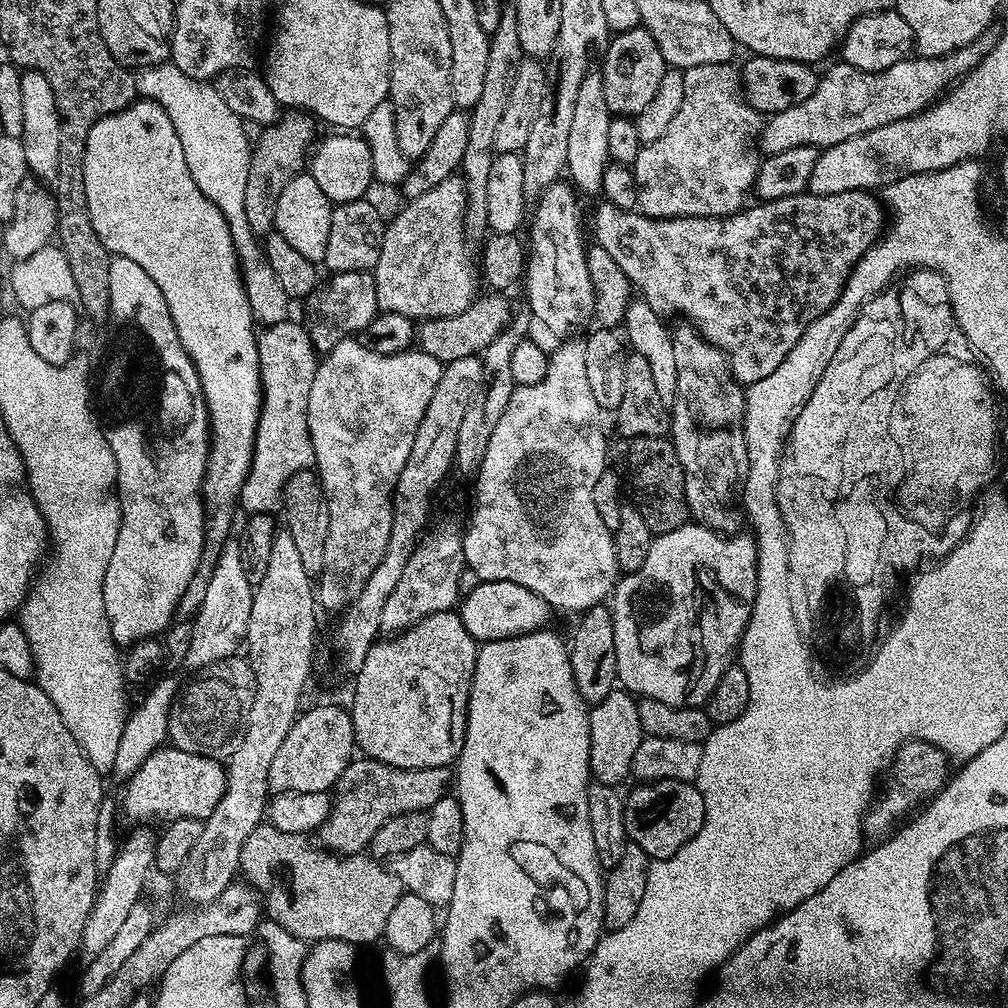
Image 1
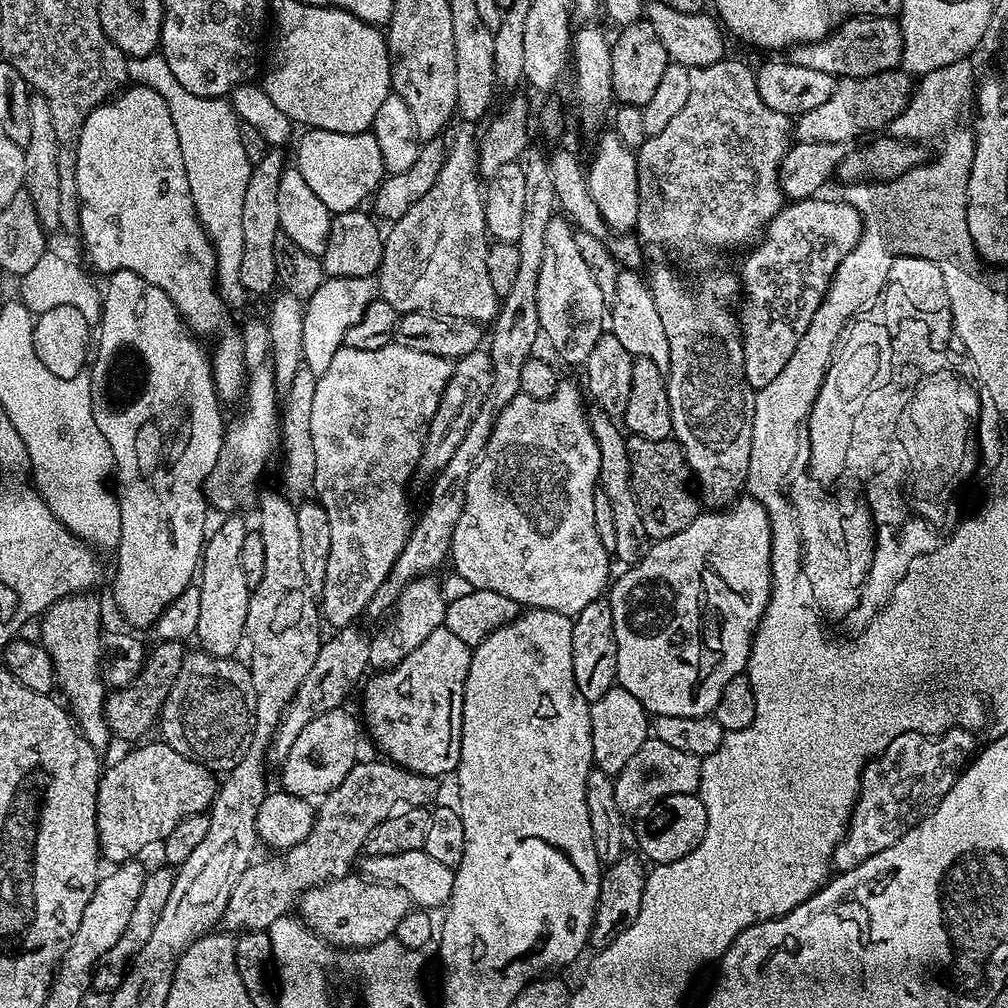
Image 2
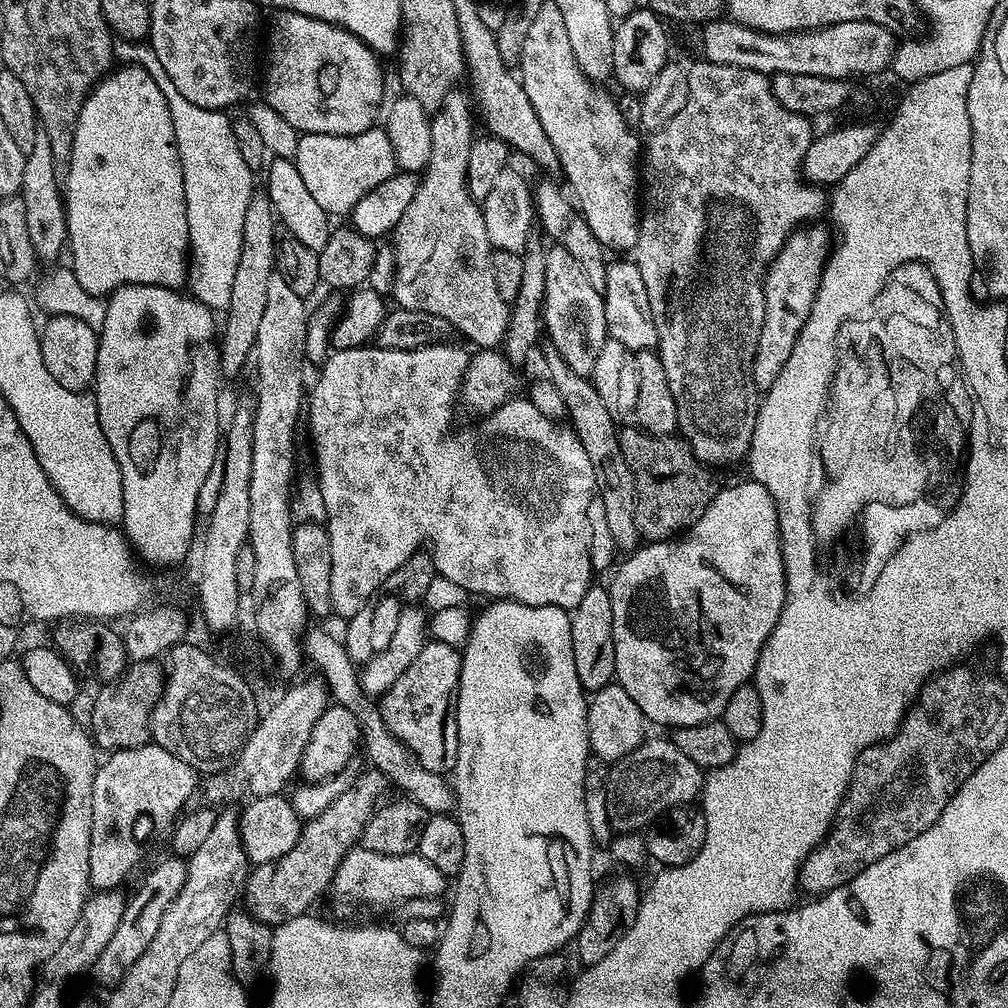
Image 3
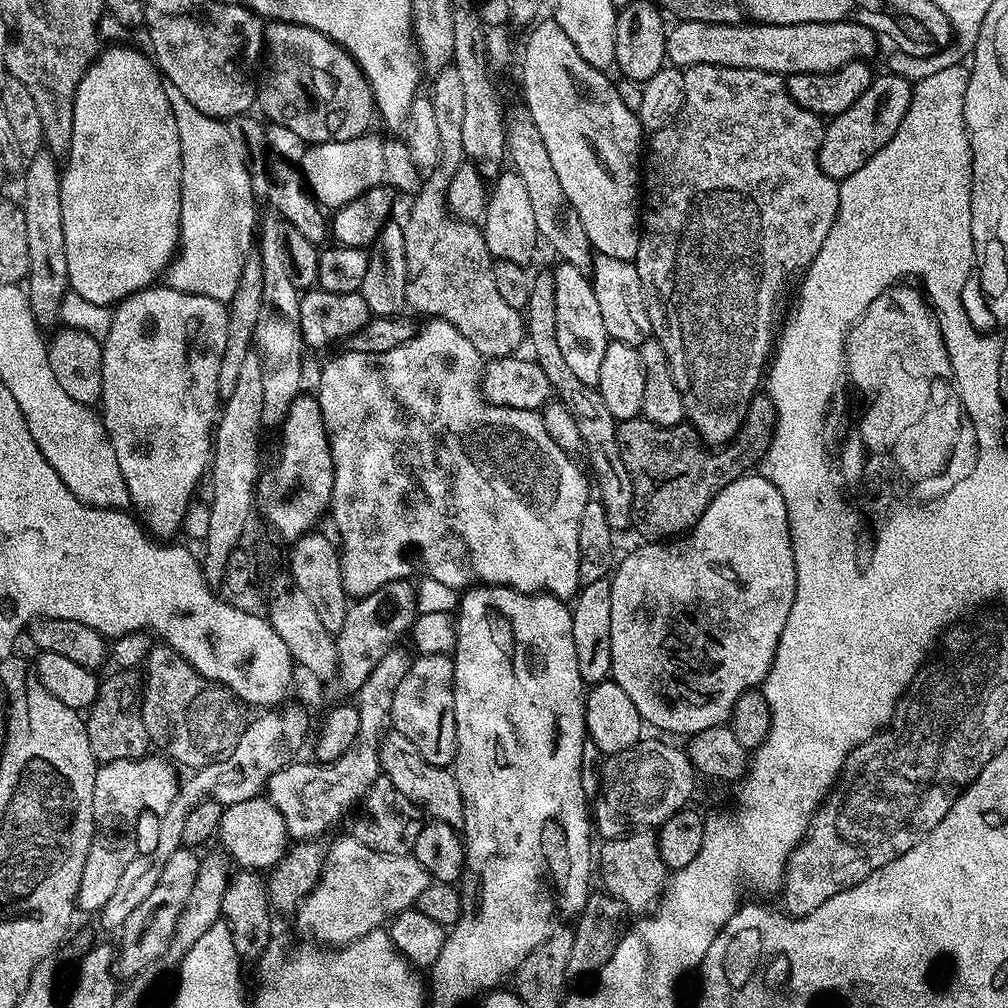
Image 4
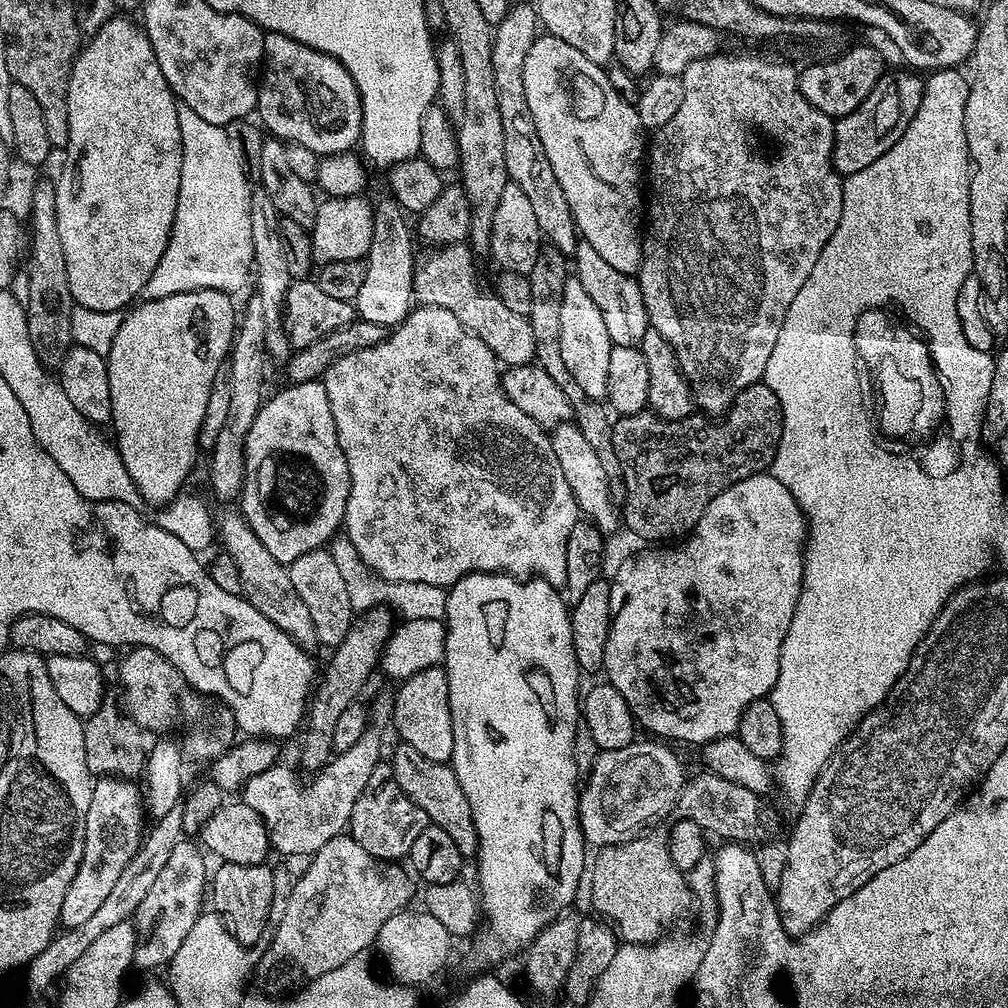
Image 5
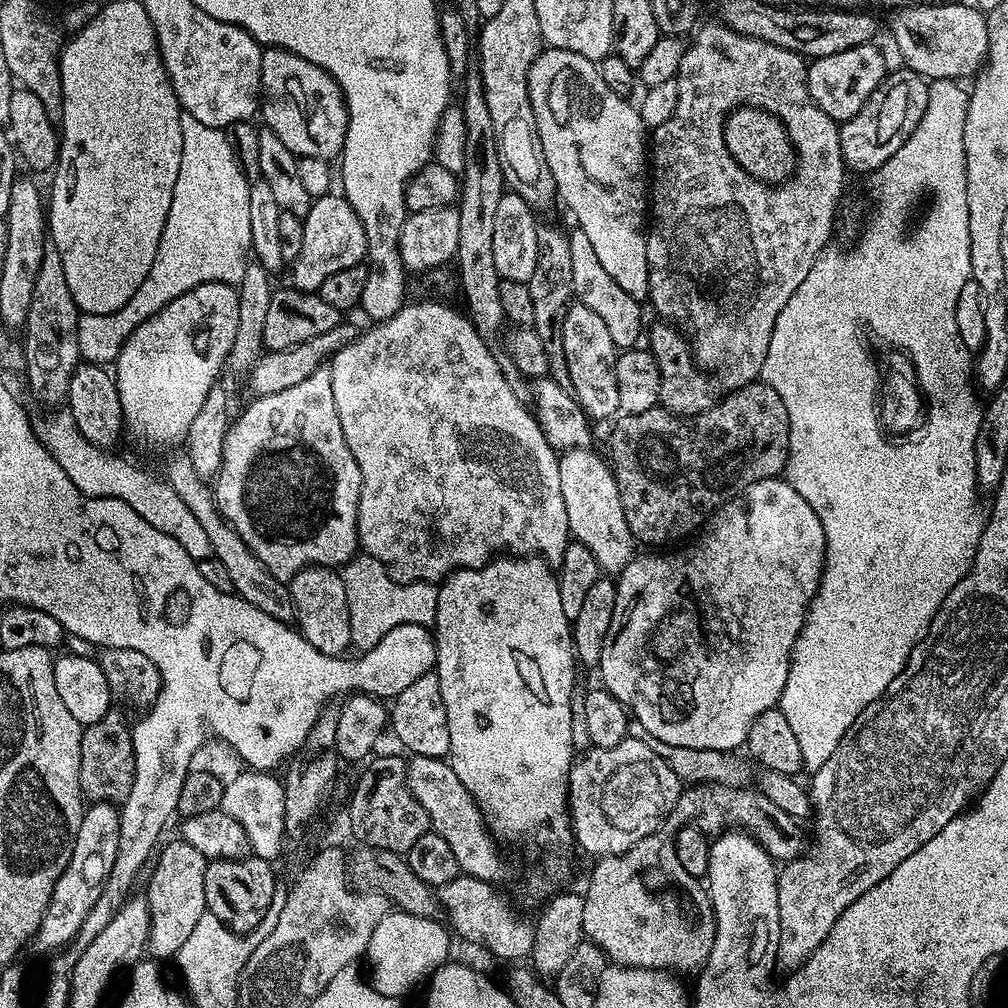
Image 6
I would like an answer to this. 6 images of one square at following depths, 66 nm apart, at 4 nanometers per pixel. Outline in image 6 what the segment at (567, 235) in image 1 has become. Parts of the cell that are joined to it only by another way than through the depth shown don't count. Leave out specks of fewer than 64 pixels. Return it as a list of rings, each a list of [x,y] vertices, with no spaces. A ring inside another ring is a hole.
[[[573,302],[568,308],[566,322],[562,322],[562,350],[566,354],[566,366],[570,370],[570,389],[584,413],[593,421],[615,417],[620,412],[618,402],[618,378],[616,358],[618,349],[614,338],[602,323],[602,318],[590,310],[590,306]]]

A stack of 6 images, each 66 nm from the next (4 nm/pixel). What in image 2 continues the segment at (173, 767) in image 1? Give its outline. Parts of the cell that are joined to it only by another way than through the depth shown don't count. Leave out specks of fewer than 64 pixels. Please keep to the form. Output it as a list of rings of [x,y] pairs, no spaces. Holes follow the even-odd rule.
[[[161,740],[137,745],[112,766],[103,769],[96,803],[100,854],[109,865],[125,864],[147,844],[159,845],[184,816],[207,813],[218,787],[208,768],[186,759]]]

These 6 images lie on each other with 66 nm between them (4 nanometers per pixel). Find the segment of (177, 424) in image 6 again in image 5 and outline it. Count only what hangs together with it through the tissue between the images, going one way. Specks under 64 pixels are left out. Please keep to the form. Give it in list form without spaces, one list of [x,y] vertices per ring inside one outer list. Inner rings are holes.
[[[194,290],[182,294],[170,294],[170,298],[158,298],[157,300],[144,300],[137,303],[137,308],[129,307],[124,312],[122,326],[118,326],[118,334],[114,334],[114,346],[110,346],[107,354],[108,377],[110,378],[110,406],[112,407],[112,419],[110,428],[116,431],[114,443],[120,452],[122,462],[126,470],[130,470],[130,478],[134,478],[134,486],[138,486],[141,501],[149,500],[152,504],[164,504],[181,495],[184,483],[196,464],[196,452],[200,443],[200,427],[202,418],[206,418],[206,401],[210,399],[210,386],[214,386],[214,378],[218,370],[225,367],[226,361],[232,351],[232,338],[236,335],[238,323],[238,308],[232,305],[233,297],[227,292],[218,290]]]

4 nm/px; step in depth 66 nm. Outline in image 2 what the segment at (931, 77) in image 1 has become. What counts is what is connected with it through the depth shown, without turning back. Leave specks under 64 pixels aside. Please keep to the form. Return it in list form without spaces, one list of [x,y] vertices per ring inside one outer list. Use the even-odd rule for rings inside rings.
[[[903,70],[882,72],[874,74],[872,77],[843,77],[837,79],[834,92],[830,94],[830,98],[826,98],[826,102],[822,102],[822,106],[814,106],[814,110],[806,110],[806,114],[795,117],[795,139],[799,142],[813,140],[814,142],[847,145],[848,140],[854,139],[855,136],[865,135],[864,137],[867,137],[869,134],[879,133],[881,130],[887,129],[892,120],[898,118],[898,114],[902,114],[902,110],[908,104],[908,97],[913,88],[913,77]]]

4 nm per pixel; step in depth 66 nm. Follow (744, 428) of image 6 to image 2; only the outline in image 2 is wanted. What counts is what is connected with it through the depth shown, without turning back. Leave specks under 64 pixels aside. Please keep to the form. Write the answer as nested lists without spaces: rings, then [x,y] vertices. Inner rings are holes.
[[[629,435],[627,441],[632,489],[649,541],[665,540],[674,534],[682,534],[682,530],[686,530],[686,526],[690,526],[690,522],[694,522],[694,518],[702,511],[683,448],[672,438],[655,440]]]

